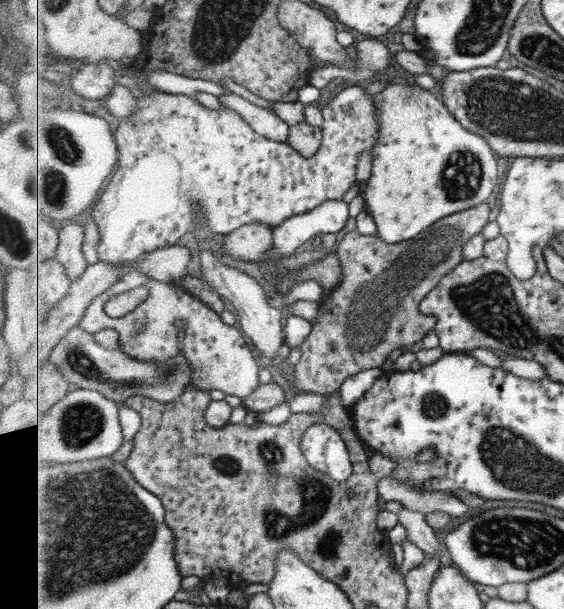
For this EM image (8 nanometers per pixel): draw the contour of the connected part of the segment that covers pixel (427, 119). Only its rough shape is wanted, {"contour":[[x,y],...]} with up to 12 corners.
{"contour":[[393,78],[364,181],[384,242],[482,205],[490,142]]}

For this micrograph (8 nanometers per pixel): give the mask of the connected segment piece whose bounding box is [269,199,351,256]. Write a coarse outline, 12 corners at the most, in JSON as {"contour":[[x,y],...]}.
{"contour":[[347,202],[317,209],[273,227],[269,253],[289,256],[310,246],[316,235],[347,226]]}

